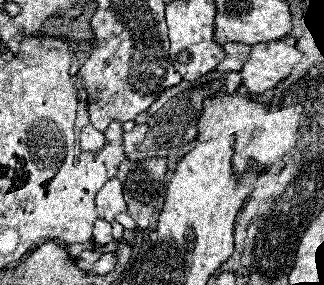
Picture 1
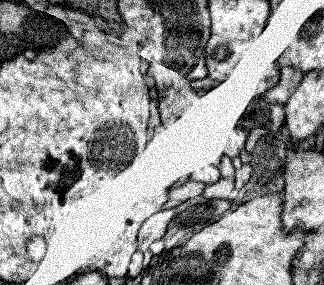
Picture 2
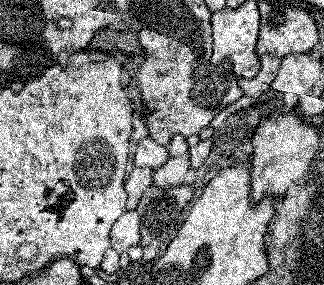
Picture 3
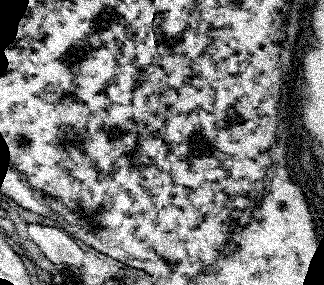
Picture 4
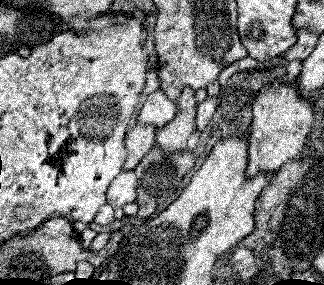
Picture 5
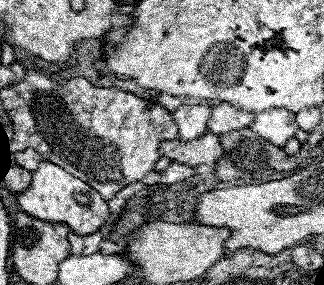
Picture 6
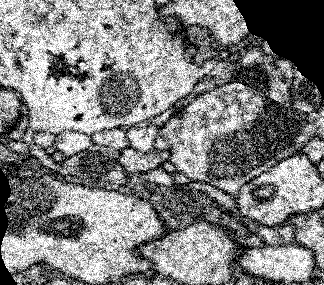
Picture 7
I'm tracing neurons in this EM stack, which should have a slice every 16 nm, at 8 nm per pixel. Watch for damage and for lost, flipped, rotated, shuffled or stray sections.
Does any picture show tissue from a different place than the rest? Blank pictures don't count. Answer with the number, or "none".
4

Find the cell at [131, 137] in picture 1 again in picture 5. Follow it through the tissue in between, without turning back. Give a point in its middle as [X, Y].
[206, 112]

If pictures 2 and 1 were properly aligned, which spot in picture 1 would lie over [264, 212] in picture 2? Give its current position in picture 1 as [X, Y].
[212, 161]

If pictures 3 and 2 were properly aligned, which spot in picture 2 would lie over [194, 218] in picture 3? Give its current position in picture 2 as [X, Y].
[224, 223]

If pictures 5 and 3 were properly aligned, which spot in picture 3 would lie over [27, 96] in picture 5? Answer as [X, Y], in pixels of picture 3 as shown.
[23, 148]

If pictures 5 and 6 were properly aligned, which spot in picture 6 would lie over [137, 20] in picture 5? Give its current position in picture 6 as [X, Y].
[107, 65]

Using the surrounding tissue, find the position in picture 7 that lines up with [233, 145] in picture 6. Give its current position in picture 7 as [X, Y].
[109, 156]

